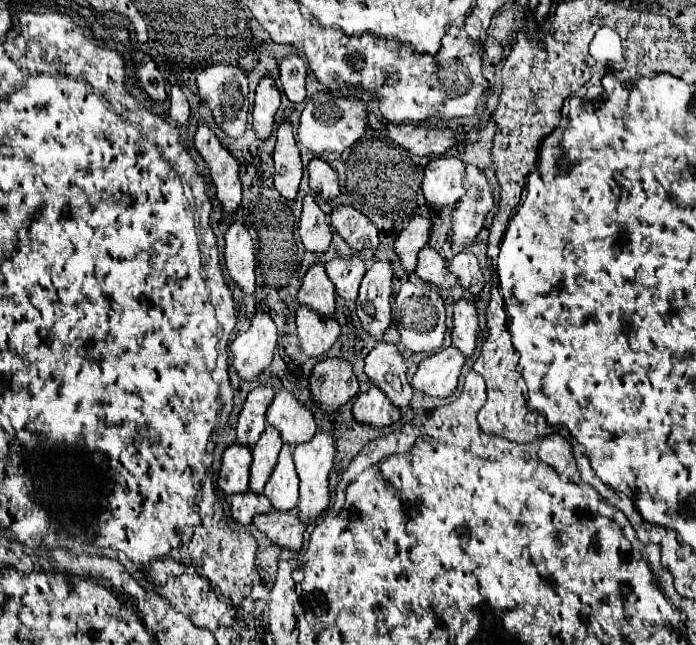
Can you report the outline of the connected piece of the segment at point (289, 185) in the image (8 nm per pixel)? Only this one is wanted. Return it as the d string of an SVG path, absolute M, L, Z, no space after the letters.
M288 121L280 123L276 137L278 139L274 151L274 167L276 167L274 187L284 199L294 201L302 179L302 163L300 163L300 151L292 135L292 125Z

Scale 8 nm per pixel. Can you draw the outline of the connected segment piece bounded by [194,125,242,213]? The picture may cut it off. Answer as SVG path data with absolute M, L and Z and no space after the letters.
M208 125L198 127L194 135L194 147L210 171L222 213L234 213L240 207L242 195L236 159L220 145L218 137L208 129Z

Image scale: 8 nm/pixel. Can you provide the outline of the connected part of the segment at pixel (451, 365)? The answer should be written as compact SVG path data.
M456 347L432 353L420 361L418 371L412 377L412 387L430 397L450 397L456 389L464 361L466 357Z

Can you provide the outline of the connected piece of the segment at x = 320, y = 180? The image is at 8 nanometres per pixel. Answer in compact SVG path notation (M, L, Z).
M312 159L308 165L308 185L310 189L326 201L338 197L338 175L336 171L322 159Z

